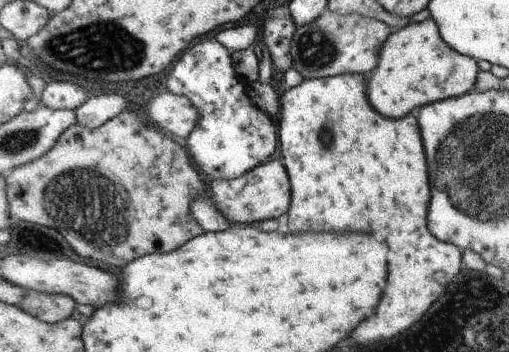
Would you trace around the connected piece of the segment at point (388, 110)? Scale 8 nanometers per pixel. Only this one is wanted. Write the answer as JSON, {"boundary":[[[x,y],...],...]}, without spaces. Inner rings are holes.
{"boundary":[[[434,20],[411,22],[406,26],[386,39],[378,64],[371,78],[367,78],[367,98],[383,116],[403,118],[413,108],[464,95],[473,90],[481,72],[476,59],[458,53],[441,40]]]}

